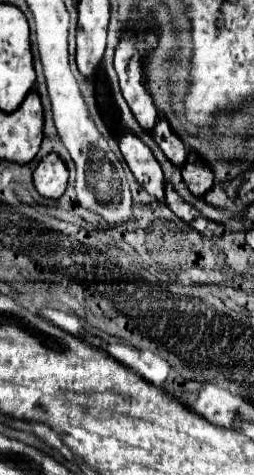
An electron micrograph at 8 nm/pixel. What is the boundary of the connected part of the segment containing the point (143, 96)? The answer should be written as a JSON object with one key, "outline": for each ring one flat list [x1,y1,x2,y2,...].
{"outline":[[149,30,141,36,133,34,133,32,125,32,121,36,121,42,119,42,119,48,115,52,115,72,117,72,117,78,119,78,119,86,121,86,121,92,123,92,123,98,125,102,129,104,133,116,137,118,137,122,141,124,141,128,145,128,145,132,151,132,159,120,159,114,157,114,157,108,153,106,153,100,145,88,145,72,143,72,143,64,141,64,141,58,151,54,157,46,157,32,155,30]]}

